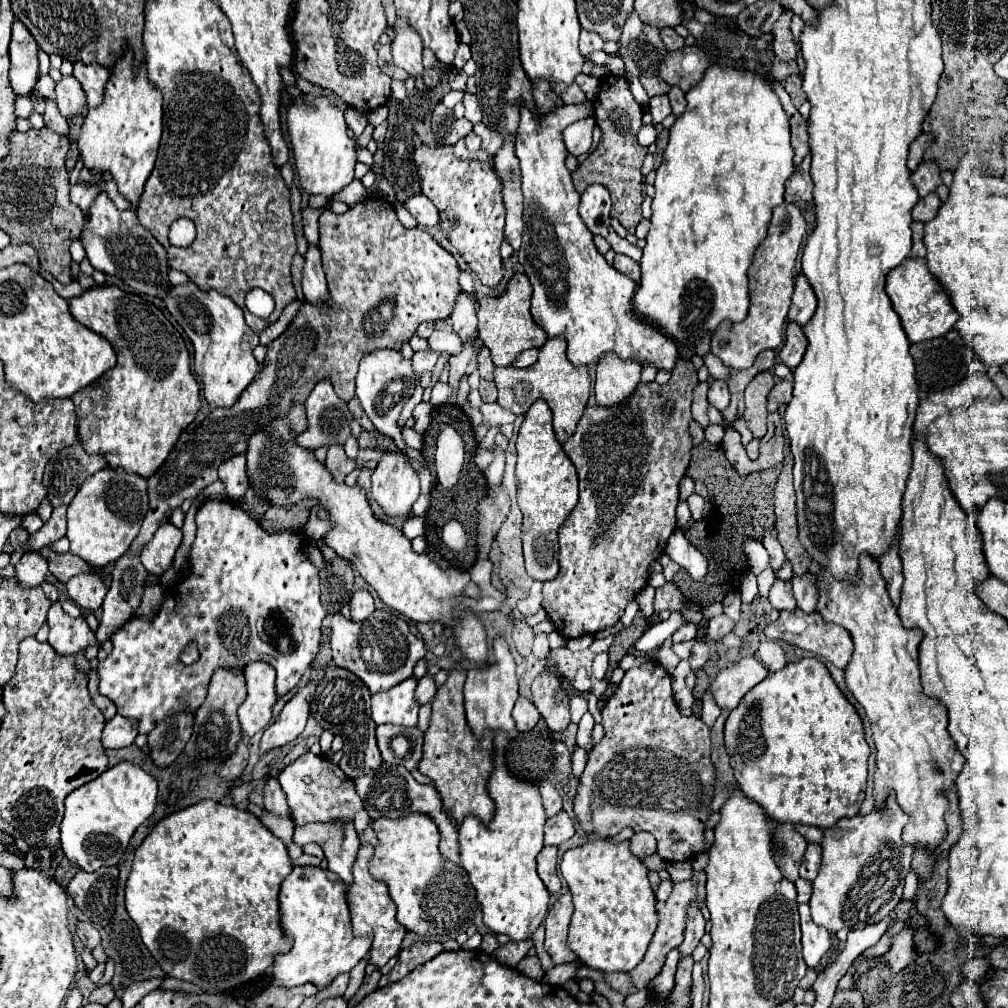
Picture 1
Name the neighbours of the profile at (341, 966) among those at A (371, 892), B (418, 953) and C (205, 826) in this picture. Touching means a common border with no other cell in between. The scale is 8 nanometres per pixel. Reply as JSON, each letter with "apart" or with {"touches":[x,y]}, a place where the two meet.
{"A":{"touches":[351,923]},"B":"apart","C":{"touches":[281,920]}}

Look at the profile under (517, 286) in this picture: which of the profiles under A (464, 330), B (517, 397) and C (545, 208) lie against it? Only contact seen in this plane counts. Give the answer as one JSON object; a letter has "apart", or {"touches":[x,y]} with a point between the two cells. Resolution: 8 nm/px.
{"A":{"touches":[477,322]},"B":{"touches":[503,366]},"C":{"touches":[530,305]}}

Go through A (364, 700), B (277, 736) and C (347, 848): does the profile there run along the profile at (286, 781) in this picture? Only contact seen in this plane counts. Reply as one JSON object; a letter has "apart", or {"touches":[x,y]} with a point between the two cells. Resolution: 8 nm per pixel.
{"A":{"touches":[344,772]},"B":"apart","C":{"touches":[323,822]}}

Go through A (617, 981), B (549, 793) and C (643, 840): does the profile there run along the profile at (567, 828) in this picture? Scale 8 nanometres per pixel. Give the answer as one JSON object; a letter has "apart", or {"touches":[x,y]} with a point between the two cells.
{"A":"apart","B":{"touches":[555,814]},"C":"apart"}

